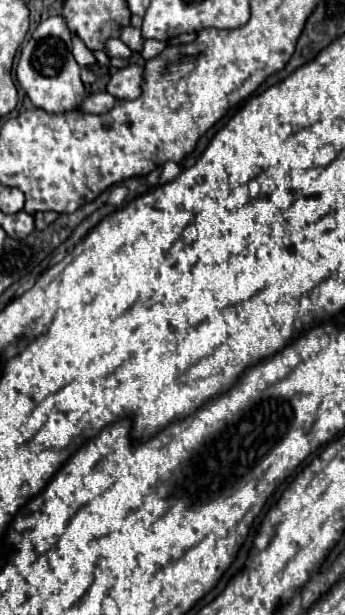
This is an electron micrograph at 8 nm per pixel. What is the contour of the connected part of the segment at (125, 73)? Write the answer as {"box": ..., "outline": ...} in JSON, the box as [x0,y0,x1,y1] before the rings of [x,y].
{"box":[105,65,143,99],"outline":[[[127,65],[111,75],[105,91],[115,99],[137,99],[141,95],[141,73],[143,69],[139,65]]]}

